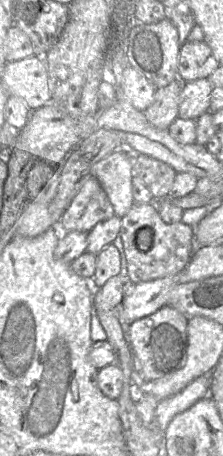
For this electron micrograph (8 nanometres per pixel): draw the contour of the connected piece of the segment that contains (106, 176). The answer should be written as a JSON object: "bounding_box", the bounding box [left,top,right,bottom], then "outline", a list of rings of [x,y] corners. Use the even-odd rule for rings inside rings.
{"bounding_box":[91,149,135,217],"outline":[[[118,149],[96,162],[91,169],[119,217],[125,216],[135,203],[132,192],[133,161],[133,155],[128,150]]]}

